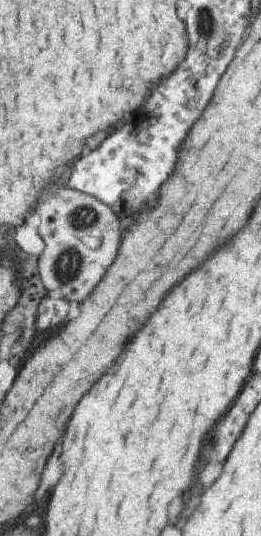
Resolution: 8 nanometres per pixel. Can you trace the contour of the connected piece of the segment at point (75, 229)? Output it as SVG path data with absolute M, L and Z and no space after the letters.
M49 186L34 210L41 218L38 231L44 242L42 255L35 266L40 280L47 295L63 297L77 304L90 293L115 258L123 224L99 199L67 186Z

